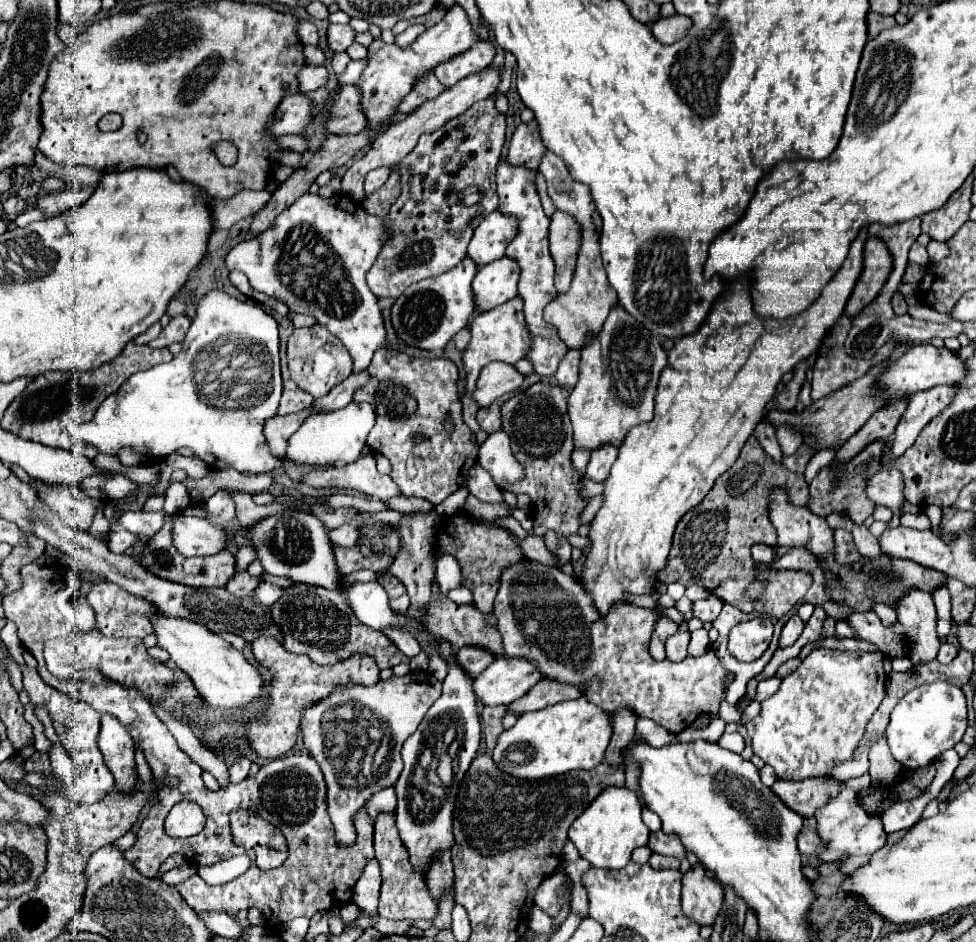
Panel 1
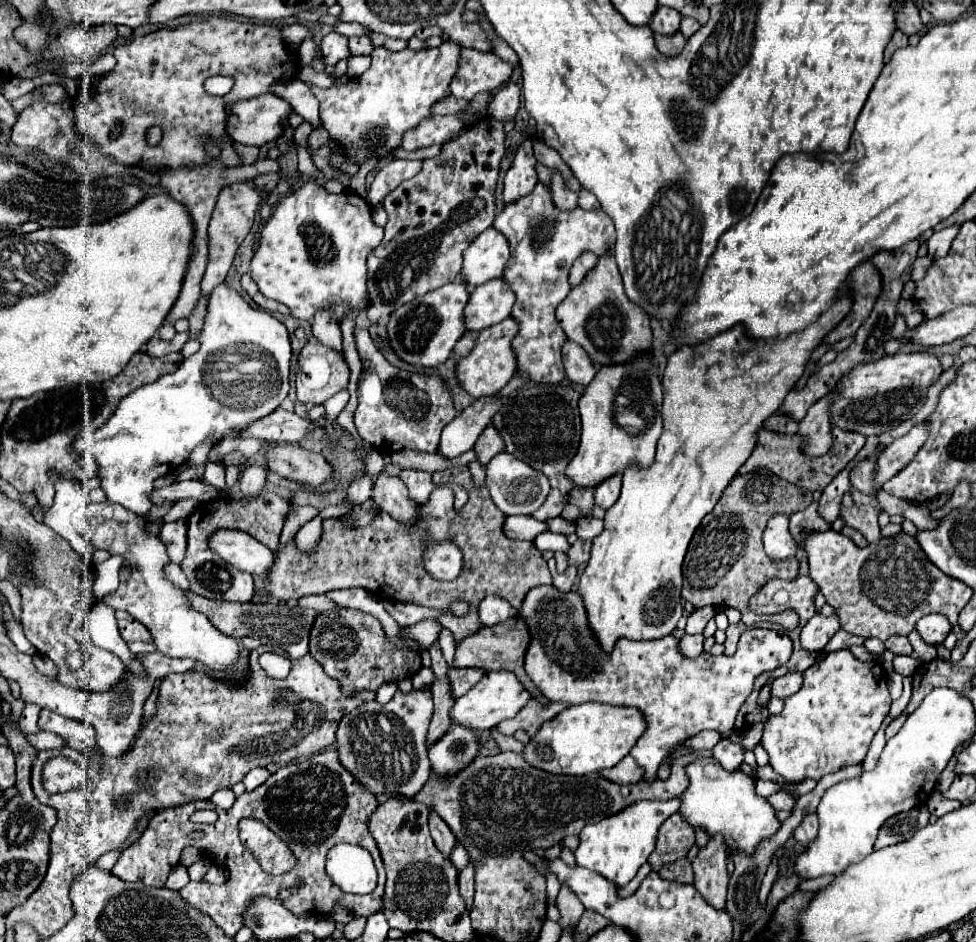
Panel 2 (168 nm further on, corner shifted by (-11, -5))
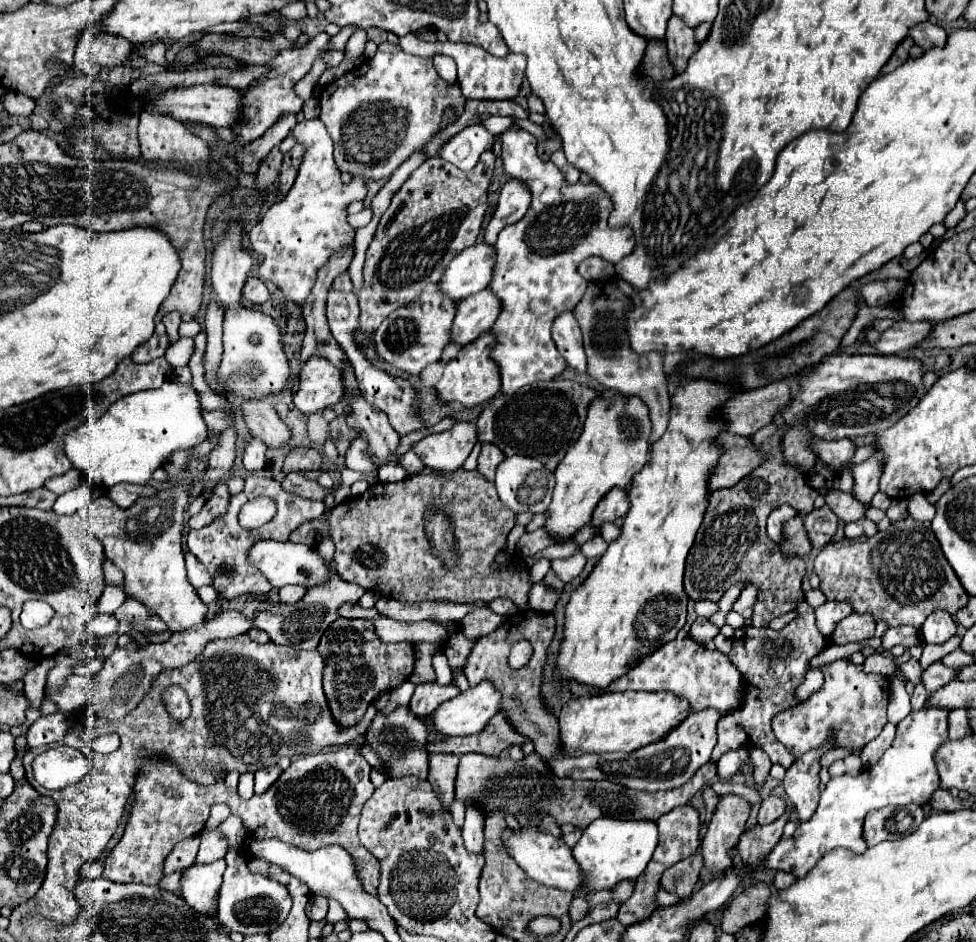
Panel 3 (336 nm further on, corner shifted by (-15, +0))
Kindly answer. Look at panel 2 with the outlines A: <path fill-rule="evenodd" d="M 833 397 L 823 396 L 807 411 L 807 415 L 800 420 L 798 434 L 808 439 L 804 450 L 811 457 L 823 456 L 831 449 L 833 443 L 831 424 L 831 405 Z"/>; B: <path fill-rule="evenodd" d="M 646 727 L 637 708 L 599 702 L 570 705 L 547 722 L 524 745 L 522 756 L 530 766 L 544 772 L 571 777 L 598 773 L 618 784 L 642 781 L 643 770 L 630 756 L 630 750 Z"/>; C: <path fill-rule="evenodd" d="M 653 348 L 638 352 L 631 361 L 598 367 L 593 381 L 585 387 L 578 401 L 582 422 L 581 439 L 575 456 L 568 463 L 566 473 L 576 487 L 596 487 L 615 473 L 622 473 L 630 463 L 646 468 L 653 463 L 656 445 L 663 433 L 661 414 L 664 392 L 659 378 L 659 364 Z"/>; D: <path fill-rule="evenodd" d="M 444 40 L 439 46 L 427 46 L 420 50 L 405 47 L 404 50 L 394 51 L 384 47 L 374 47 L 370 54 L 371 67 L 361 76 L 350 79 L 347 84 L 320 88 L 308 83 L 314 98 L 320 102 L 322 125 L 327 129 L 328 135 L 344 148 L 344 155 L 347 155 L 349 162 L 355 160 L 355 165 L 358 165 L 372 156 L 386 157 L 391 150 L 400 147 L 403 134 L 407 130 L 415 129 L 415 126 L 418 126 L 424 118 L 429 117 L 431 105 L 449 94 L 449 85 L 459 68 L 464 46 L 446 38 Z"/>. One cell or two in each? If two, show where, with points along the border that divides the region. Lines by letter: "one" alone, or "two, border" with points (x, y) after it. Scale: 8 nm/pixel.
A: one
B: two, border (629, 755), (625, 755), (611, 767), (597, 772)
C: one
D: one

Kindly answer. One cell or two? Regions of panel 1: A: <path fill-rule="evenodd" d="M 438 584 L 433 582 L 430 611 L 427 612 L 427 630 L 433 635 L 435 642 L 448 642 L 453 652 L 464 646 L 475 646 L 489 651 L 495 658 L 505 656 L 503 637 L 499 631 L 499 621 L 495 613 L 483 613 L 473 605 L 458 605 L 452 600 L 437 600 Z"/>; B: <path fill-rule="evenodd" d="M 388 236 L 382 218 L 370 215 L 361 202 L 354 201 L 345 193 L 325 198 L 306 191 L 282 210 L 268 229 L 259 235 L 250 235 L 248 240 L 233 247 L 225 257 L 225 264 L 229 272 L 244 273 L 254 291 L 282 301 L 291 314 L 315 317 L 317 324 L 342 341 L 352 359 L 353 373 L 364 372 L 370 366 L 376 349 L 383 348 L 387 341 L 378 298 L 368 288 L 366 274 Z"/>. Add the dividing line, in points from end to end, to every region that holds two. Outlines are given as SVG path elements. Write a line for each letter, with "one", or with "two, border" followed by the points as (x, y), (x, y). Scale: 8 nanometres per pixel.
A: one
B: one

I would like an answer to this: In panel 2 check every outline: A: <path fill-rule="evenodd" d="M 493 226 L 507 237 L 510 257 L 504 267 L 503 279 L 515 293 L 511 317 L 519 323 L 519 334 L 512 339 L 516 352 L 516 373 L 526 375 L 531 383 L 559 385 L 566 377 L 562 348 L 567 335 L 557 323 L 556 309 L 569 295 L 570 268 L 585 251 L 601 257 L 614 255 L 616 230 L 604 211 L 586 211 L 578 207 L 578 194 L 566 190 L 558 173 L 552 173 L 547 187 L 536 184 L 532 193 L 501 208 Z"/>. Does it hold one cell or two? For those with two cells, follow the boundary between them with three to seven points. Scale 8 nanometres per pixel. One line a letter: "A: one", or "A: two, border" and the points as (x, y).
A: two, border (548, 187), (552, 202), (560, 210), (569, 211), (578, 208)

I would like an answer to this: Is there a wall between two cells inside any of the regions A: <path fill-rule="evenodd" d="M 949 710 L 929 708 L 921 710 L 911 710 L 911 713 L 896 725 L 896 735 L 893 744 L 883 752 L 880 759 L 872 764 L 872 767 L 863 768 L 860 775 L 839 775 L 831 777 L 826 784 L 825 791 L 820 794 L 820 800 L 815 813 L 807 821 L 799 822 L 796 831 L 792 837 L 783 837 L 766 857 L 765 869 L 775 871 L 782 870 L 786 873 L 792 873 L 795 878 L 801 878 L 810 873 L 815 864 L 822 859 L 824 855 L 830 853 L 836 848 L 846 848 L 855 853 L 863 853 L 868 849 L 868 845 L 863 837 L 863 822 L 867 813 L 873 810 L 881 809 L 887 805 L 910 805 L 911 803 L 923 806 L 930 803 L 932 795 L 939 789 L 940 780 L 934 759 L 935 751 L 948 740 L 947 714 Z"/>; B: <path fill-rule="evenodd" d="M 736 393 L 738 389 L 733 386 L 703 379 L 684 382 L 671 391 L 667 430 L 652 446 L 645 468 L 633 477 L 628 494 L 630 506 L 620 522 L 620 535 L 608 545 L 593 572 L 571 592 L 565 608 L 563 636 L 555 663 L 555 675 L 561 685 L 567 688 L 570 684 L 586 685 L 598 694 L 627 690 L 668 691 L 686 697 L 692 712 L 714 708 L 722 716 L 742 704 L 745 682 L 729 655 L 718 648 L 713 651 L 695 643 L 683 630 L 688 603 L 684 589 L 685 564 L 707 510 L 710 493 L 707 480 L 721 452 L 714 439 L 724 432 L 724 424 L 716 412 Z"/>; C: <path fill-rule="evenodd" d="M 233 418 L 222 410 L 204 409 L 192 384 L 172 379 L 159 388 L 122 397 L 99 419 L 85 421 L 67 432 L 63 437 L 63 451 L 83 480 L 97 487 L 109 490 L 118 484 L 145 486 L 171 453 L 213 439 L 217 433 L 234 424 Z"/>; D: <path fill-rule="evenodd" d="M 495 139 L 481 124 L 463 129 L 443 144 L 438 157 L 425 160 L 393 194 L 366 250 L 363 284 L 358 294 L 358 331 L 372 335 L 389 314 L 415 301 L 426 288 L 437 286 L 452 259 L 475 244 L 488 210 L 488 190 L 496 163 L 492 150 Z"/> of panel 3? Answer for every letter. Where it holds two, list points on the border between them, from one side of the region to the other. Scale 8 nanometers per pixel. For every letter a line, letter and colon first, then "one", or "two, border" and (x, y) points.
A: one
B: two, border (682, 630), (672, 640), (639, 660), (619, 677), (607, 689), (608, 691)
C: two, border (201, 407), (200, 413), (208, 438)
D: two, border (491, 150), (487, 149), (475, 166), (468, 170), (438, 157)

